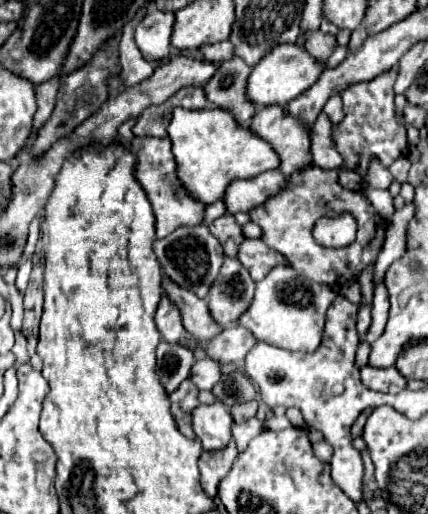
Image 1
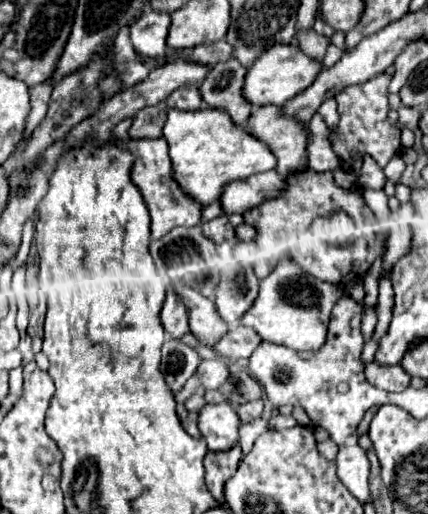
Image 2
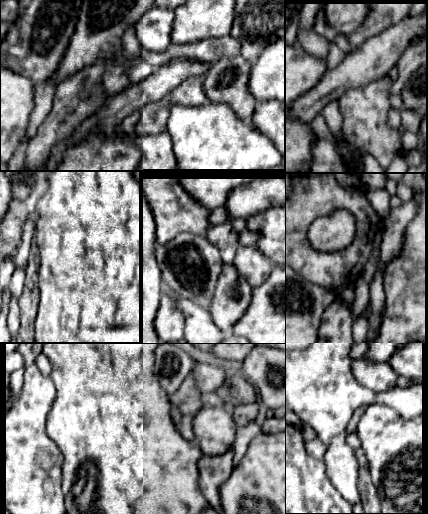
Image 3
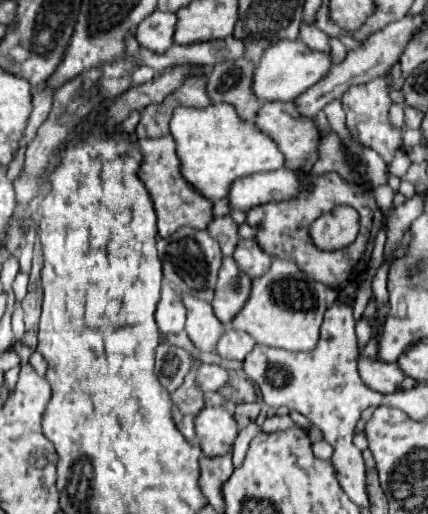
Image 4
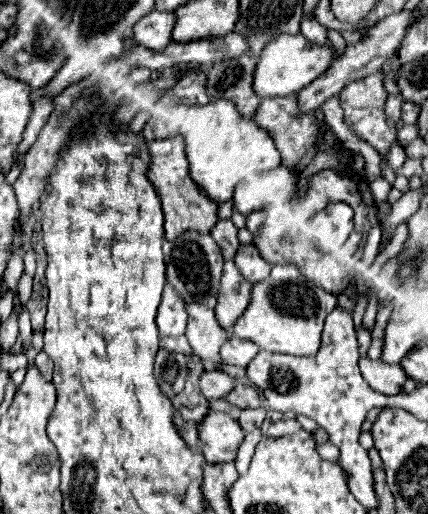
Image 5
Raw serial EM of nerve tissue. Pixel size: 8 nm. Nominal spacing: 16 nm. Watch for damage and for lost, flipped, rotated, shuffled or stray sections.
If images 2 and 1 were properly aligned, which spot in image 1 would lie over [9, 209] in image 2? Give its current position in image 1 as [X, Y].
[14, 208]

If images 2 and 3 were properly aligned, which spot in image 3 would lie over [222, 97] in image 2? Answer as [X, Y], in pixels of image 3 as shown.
[225, 94]

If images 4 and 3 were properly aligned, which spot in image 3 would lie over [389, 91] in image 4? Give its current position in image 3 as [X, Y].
[386, 94]

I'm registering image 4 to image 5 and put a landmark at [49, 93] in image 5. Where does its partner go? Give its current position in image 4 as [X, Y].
[47, 90]

